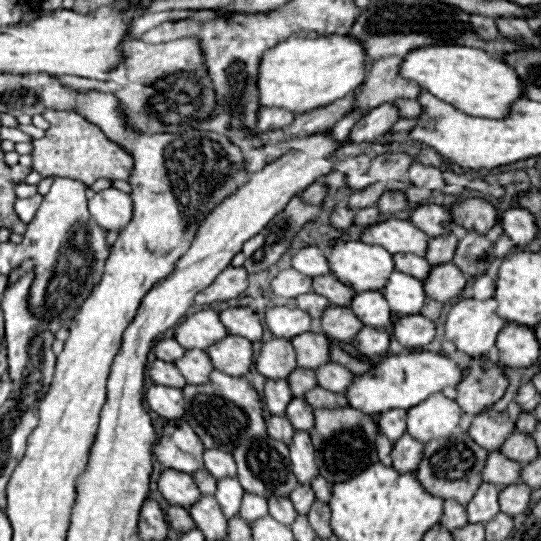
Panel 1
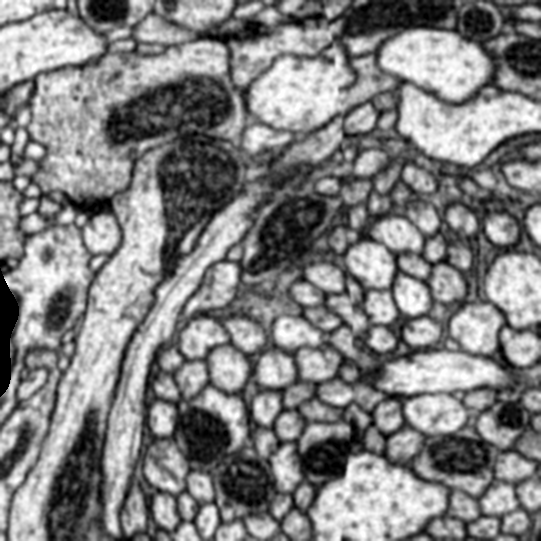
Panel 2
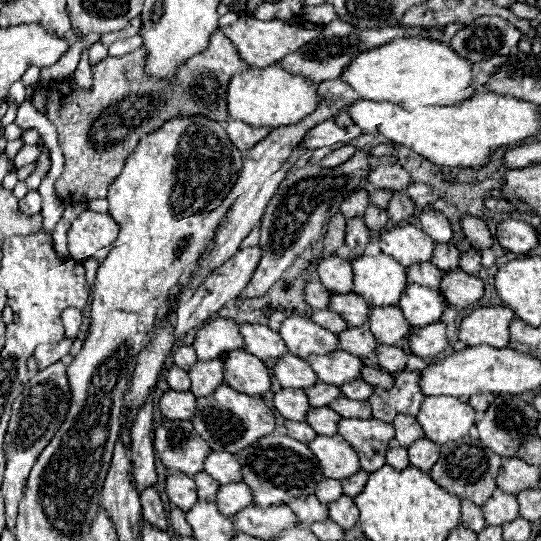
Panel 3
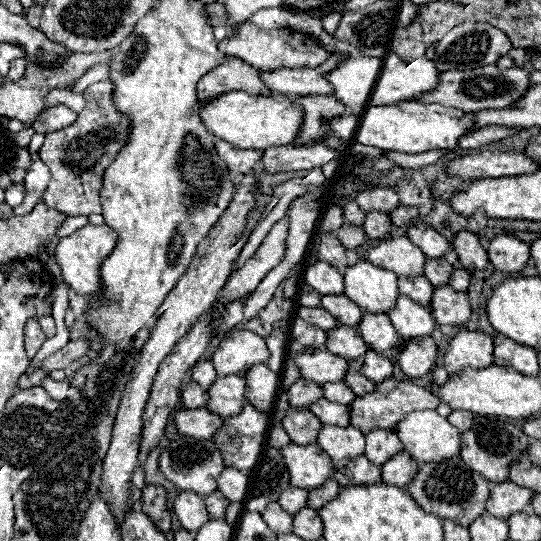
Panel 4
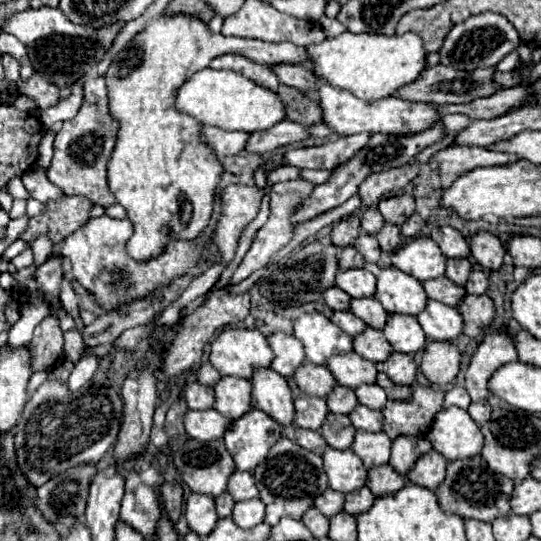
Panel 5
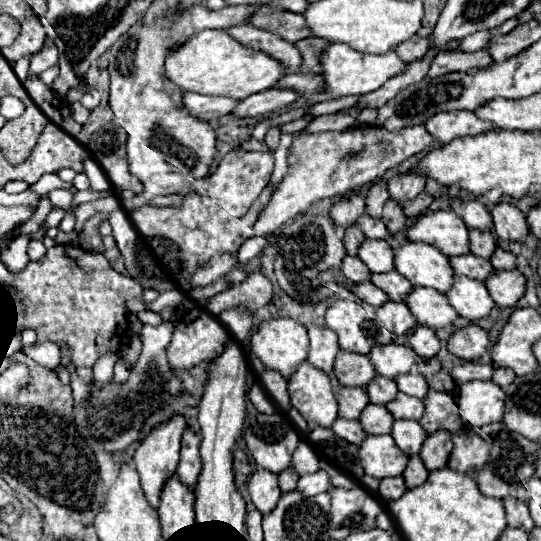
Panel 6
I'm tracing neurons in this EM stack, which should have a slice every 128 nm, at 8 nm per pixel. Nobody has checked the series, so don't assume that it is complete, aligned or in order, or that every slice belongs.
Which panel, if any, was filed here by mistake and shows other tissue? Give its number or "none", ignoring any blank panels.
none

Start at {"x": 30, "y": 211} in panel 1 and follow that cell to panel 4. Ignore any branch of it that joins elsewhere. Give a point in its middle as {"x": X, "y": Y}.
{"x": 38, "y": 179}

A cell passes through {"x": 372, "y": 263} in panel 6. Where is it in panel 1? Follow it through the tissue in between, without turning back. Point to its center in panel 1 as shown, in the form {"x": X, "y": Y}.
{"x": 310, "y": 260}

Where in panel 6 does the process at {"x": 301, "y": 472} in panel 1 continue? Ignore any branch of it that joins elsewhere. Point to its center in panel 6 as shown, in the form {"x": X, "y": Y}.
{"x": 380, "y": 457}

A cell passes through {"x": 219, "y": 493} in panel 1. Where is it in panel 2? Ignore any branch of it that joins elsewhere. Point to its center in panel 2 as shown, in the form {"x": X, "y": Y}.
{"x": 207, "y": 521}

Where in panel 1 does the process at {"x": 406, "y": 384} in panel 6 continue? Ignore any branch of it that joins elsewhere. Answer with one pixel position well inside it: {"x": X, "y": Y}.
{"x": 332, "y": 377}

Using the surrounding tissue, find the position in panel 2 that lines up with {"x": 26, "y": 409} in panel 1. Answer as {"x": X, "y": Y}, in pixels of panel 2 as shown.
{"x": 31, "y": 418}

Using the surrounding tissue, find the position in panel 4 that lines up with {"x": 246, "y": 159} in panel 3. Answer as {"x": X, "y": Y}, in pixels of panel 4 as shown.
{"x": 246, "y": 178}

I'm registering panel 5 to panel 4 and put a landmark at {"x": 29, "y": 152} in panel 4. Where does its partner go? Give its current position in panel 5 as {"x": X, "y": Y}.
{"x": 42, "y": 142}

